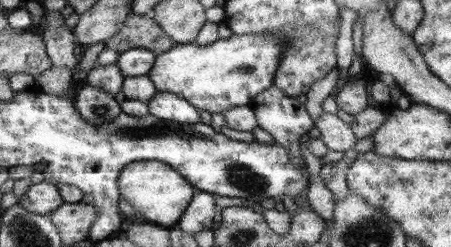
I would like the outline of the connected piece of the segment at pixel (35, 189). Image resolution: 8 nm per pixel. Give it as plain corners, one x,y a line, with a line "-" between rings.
46,181
31,184
26,193
17,198
17,203
26,211
38,215
52,214
63,202
59,188

